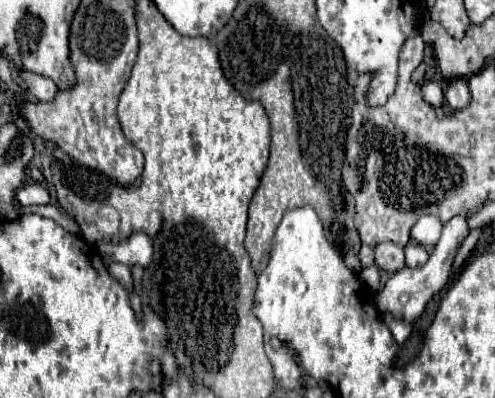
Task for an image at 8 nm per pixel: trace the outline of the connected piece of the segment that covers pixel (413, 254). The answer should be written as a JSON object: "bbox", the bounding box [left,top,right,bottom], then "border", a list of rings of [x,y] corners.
{"bbox":[406,243,428,267],"border":[[[418,243],[406,245],[406,265],[408,267],[420,267],[428,261],[428,251]]]}

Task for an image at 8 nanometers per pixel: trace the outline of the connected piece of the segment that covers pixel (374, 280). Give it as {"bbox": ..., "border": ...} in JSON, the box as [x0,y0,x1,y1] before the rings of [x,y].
{"bbox":[360,265,380,291],"border":[[[376,265],[362,269],[360,277],[362,277],[362,281],[364,281],[364,283],[366,283],[372,291],[376,291],[376,289],[378,289],[378,283],[380,283],[380,273],[378,273],[378,267],[376,267]]]}

